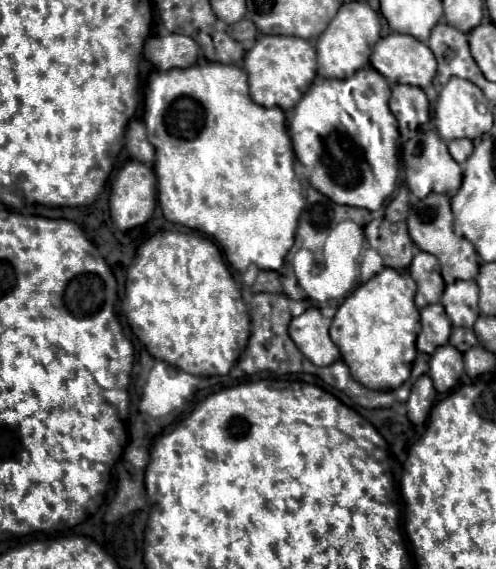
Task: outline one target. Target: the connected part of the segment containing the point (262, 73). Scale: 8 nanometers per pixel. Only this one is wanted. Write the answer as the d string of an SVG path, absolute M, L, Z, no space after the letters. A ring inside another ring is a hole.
M263 34L257 38L255 46L245 54L243 68L249 74L249 92L257 104L263 104L267 108L279 106L283 110L289 110L299 102L299 98L307 92L315 78L315 48L303 38Z

